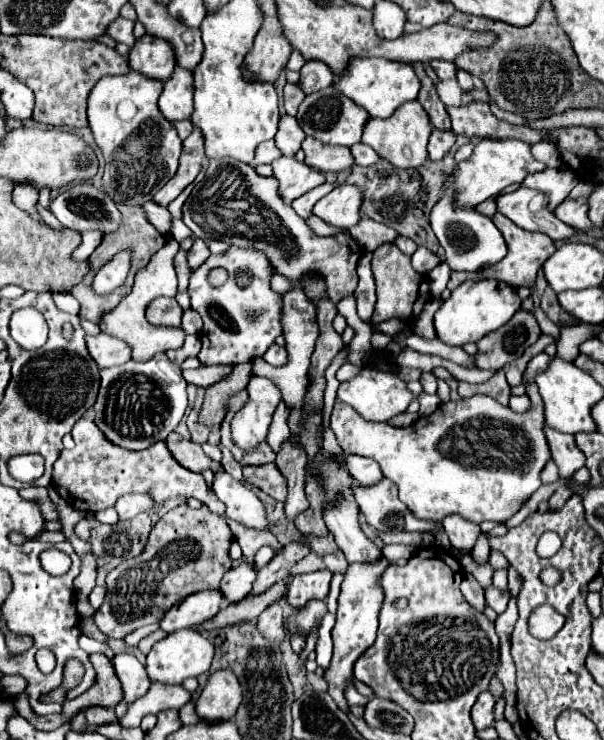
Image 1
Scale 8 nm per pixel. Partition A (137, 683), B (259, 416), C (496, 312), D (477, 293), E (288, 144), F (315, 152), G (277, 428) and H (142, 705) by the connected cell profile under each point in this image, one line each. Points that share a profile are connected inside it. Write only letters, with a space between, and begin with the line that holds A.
A
B
C D
E
F
G
H

